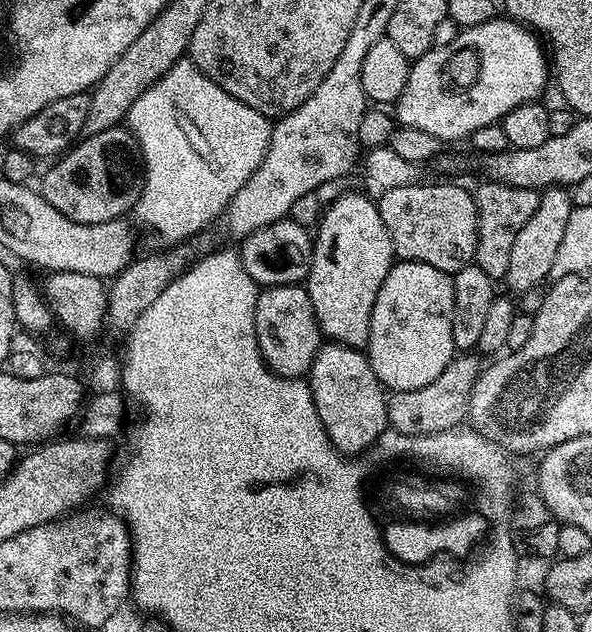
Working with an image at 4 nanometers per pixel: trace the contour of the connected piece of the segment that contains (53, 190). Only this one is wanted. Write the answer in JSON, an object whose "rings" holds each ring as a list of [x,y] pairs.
{"rings":[[[121,125],[108,128],[107,131],[99,132],[91,138],[83,137],[75,141],[54,164],[55,166],[43,176],[40,192],[44,200],[48,200],[52,208],[56,208],[56,212],[64,212],[64,216],[68,216],[68,220],[76,220],[76,224],[104,224],[113,218],[129,215],[142,194],[144,166],[140,161],[138,139]]]}

